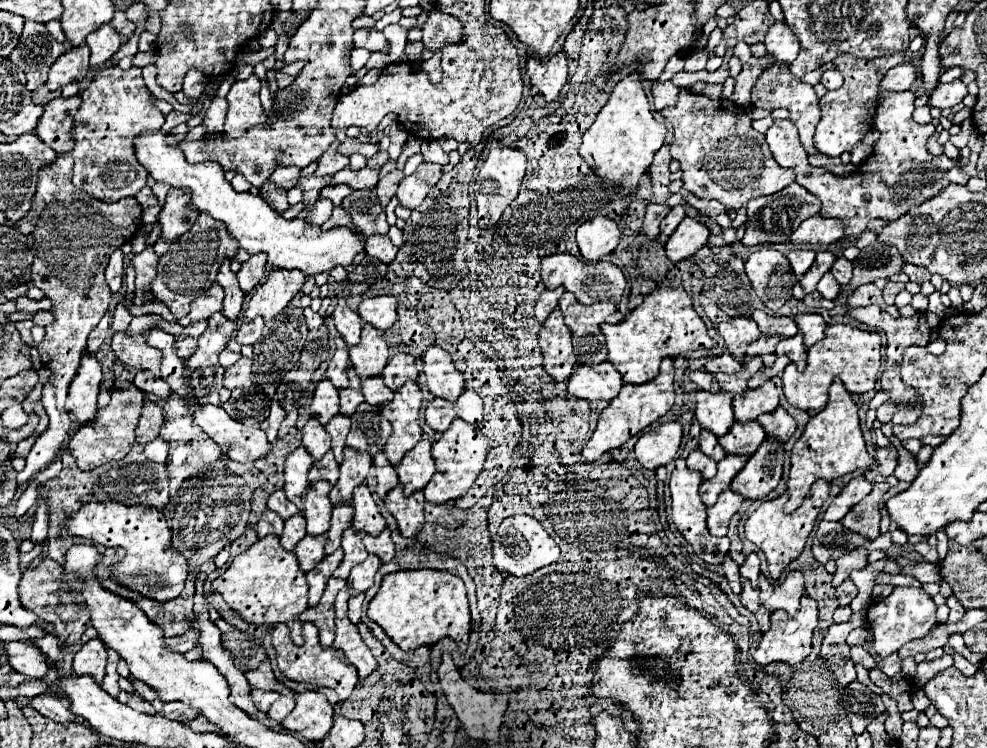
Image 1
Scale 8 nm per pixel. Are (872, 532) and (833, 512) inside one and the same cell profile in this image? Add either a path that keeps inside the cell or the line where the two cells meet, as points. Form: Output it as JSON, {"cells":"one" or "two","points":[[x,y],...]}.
{"cells":"two","points":[[840,521],[858,503],[861,503],[865,496],[869,495],[869,492],[873,489],[873,483]]}

